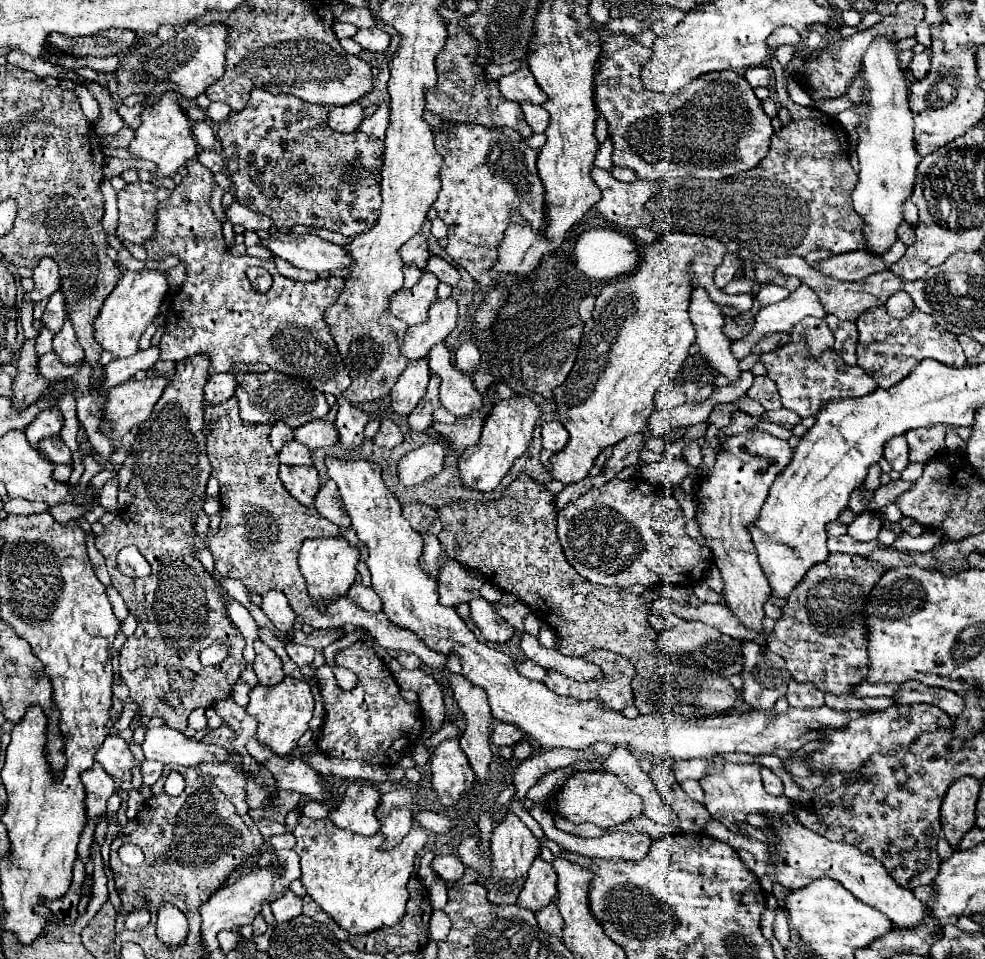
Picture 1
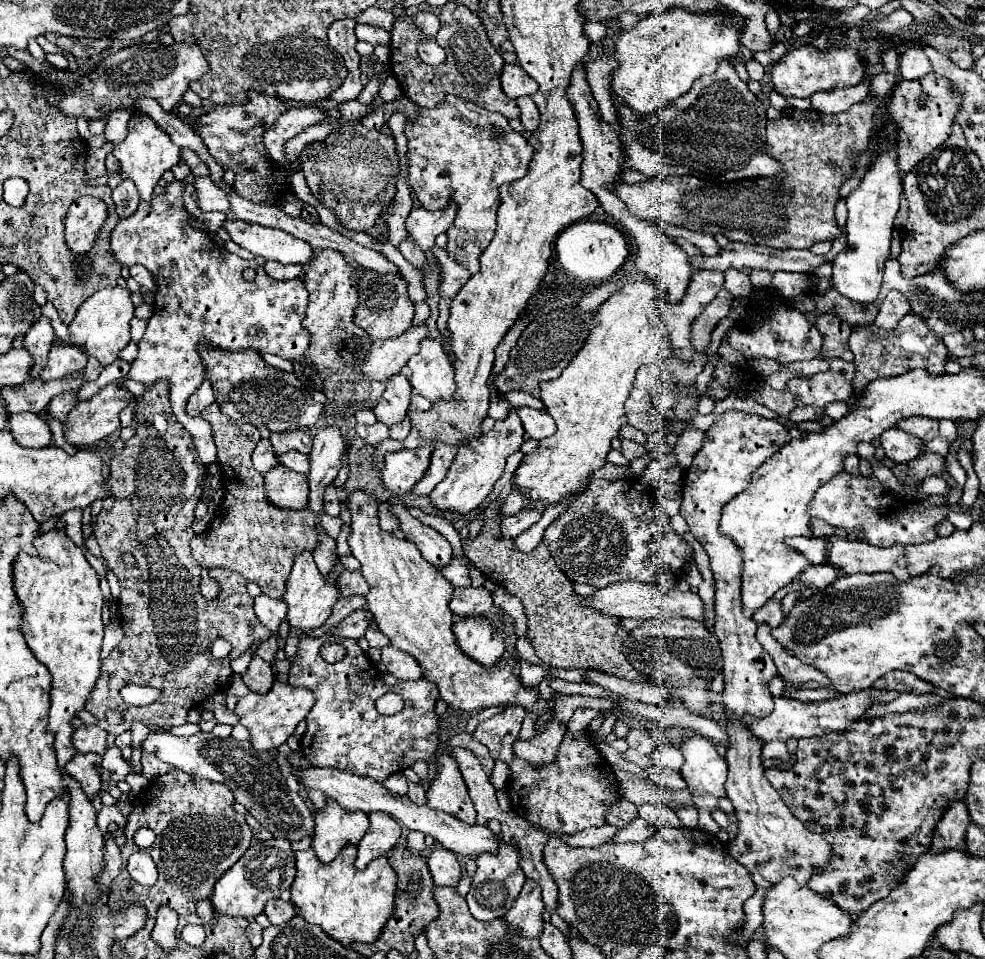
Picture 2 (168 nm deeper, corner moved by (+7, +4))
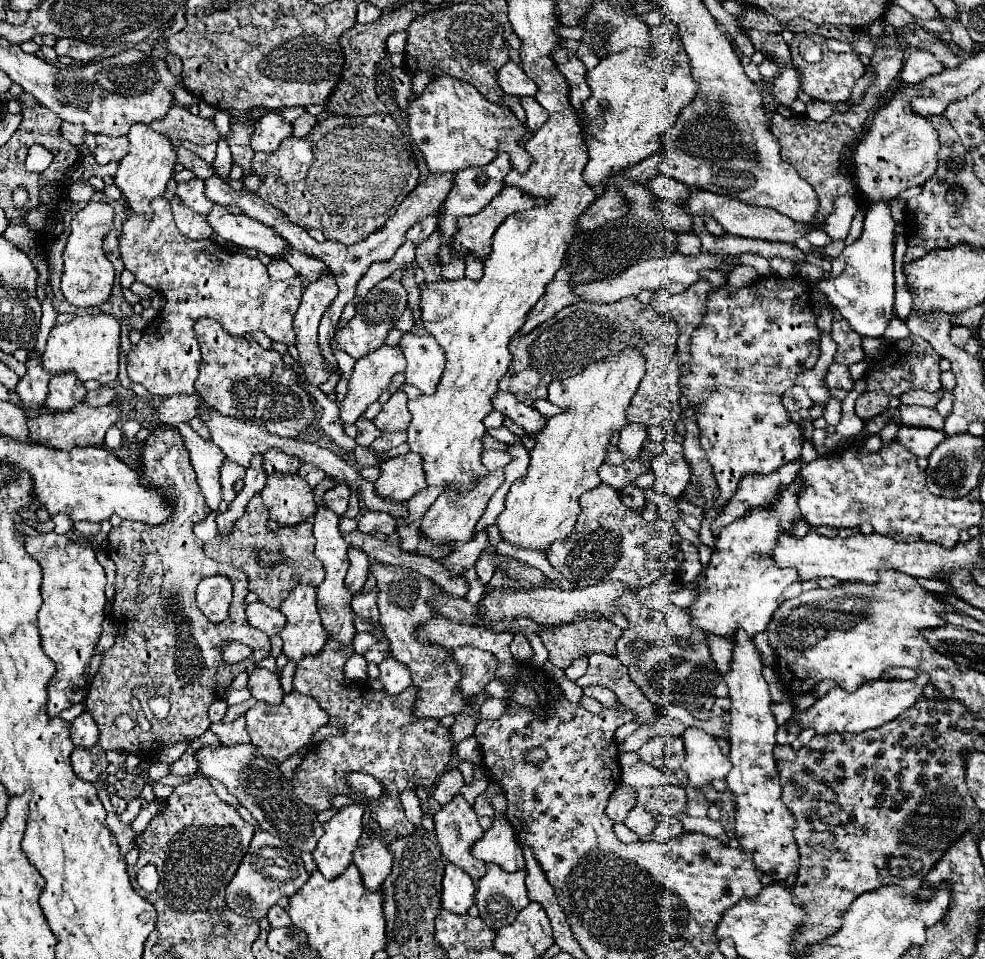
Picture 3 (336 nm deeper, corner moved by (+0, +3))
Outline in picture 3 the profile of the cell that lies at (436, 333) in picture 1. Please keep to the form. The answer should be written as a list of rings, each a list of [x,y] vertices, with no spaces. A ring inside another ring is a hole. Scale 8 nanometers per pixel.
[[[383,345],[379,347],[377,351],[361,357],[355,367],[353,367],[353,375],[347,383],[347,393],[345,393],[345,399],[341,401],[339,405],[339,419],[343,425],[351,425],[357,421],[357,417],[363,415],[363,411],[377,401],[377,397],[389,387],[391,383],[391,377],[395,373],[403,373],[405,369],[405,357],[401,355],[399,347],[389,347],[389,345]]]

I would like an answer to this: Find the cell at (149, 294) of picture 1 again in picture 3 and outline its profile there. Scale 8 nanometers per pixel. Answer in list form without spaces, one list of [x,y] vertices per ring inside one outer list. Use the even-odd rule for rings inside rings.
[[[81,315],[71,323],[55,325],[49,333],[47,347],[43,353],[43,369],[51,375],[75,373],[79,381],[95,379],[101,385],[111,385],[117,379],[119,361],[119,333],[121,325],[111,315]]]

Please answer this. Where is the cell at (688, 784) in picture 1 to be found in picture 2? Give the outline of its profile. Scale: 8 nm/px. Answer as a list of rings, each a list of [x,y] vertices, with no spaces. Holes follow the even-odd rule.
[[[654,766],[654,768],[648,768],[646,774],[648,774],[648,778],[652,782],[656,782],[662,788],[674,788],[674,790],[682,790],[684,788],[684,778],[678,772],[670,770],[670,768],[656,768]]]

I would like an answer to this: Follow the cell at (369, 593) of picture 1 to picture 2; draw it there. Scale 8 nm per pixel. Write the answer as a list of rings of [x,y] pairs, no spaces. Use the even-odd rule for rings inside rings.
[[[344,570],[338,578],[338,588],[342,596],[366,596],[368,594],[368,582],[360,572]]]

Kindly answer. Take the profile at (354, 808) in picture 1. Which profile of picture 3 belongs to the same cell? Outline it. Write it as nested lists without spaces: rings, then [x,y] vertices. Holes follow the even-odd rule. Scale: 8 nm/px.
[[[347,805],[323,825],[325,833],[313,851],[317,869],[325,879],[339,877],[351,865],[351,853],[363,835],[363,805]]]

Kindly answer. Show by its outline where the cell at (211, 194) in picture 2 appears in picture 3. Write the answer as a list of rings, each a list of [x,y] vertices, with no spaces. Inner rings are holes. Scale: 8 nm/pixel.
[[[191,179],[191,181],[185,181],[185,183],[177,183],[177,189],[175,189],[175,195],[179,197],[179,201],[201,213],[201,215],[207,215],[215,203],[211,203],[205,193],[203,193],[203,181],[201,179]]]

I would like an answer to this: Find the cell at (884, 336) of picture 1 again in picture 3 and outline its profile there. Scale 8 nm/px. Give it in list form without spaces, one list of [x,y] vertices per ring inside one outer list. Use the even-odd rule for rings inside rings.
[[[907,337],[903,341],[897,341],[893,351],[879,363],[871,363],[867,369],[867,391],[863,395],[859,395],[857,403],[855,403],[855,413],[867,421],[875,415],[881,415],[889,409],[889,401],[893,397],[901,397],[903,393],[911,391],[911,389],[923,389],[929,393],[937,393],[941,389],[941,381],[939,381],[941,369],[939,369],[939,355],[935,353],[935,349],[931,349],[931,345],[927,341],[923,341],[921,337]]]

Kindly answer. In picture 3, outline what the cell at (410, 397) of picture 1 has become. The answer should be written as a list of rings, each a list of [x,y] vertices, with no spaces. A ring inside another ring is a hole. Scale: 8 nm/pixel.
[[[397,391],[395,395],[391,395],[389,401],[383,405],[381,413],[373,419],[375,427],[387,433],[405,431],[409,421],[411,421],[411,413],[407,409],[407,397],[403,395],[403,391]]]

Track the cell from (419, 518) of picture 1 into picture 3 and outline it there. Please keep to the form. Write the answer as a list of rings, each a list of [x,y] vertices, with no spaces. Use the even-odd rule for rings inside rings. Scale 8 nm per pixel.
[[[367,511],[361,519],[359,519],[359,523],[357,523],[357,529],[361,531],[361,533],[385,533],[385,535],[391,535],[391,533],[395,533],[395,529],[397,529],[397,525],[395,525],[395,519],[391,517],[391,515],[387,515],[387,513],[381,513],[381,511]]]

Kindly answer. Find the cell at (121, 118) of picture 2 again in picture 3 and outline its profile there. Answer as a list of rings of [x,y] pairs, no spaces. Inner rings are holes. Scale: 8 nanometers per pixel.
[[[95,135],[95,149],[91,155],[99,165],[105,165],[109,161],[121,161],[127,153],[127,137],[107,137],[107,135]]]

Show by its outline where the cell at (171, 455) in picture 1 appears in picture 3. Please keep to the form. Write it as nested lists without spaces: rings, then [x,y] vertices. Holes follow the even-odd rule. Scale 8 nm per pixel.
[[[153,429],[143,445],[141,481],[143,485],[153,485],[171,499],[173,515],[159,527],[123,521],[121,527],[111,529],[109,533],[109,557],[117,565],[111,607],[117,635],[113,647],[101,655],[101,665],[89,687],[85,707],[99,727],[97,745],[101,749],[119,749],[152,762],[157,751],[165,745],[193,741],[209,729],[211,721],[207,711],[211,703],[223,699],[237,673],[269,655],[269,637],[247,623],[243,599],[249,589],[245,573],[227,563],[207,559],[203,541],[193,535],[193,525],[203,521],[211,509],[197,485],[189,451],[177,429]],[[209,575],[225,575],[235,587],[235,607],[231,607],[231,615],[223,623],[211,623],[195,605],[195,587]],[[225,641],[241,641],[255,651],[249,659],[227,665],[221,659],[221,645]],[[153,695],[165,695],[171,701],[169,717],[163,721],[157,721],[147,707],[147,699]],[[133,697],[139,699],[143,713],[151,723],[149,731],[143,731],[139,725],[133,731],[119,731],[115,727],[115,719],[121,715],[129,715],[137,721],[137,715],[131,709]]]

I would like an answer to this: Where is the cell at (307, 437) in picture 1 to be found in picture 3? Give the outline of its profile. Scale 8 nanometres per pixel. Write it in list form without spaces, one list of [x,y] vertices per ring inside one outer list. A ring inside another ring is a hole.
[[[269,449],[263,455],[263,469],[267,475],[271,473],[297,473],[301,461],[297,457],[289,457],[285,453],[279,453],[279,449]]]

